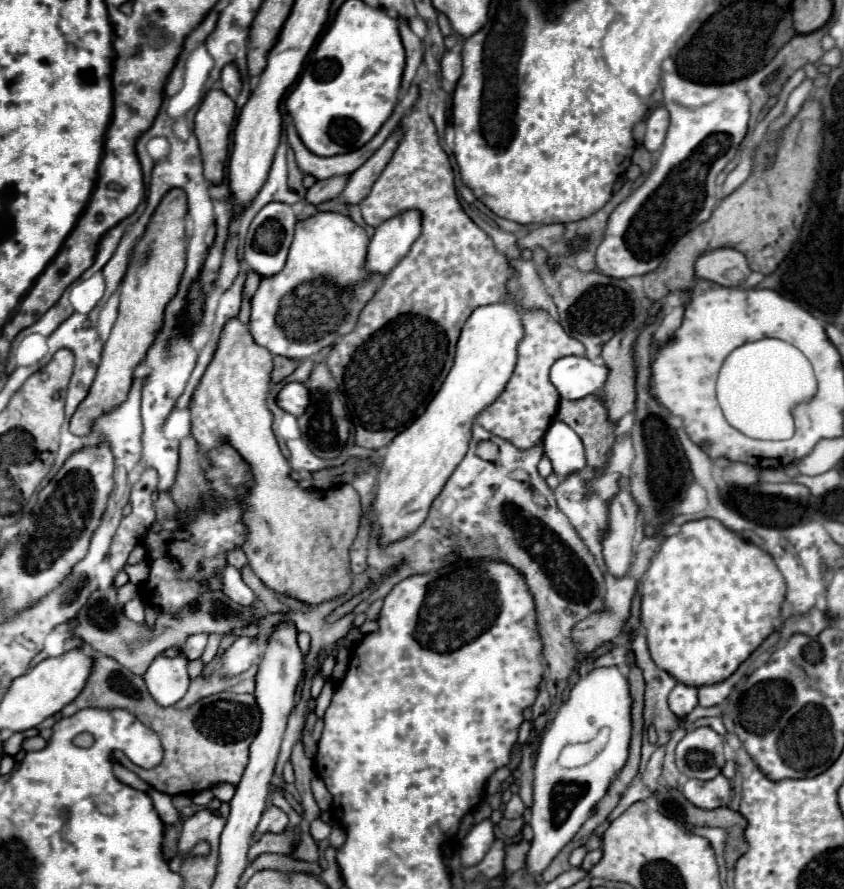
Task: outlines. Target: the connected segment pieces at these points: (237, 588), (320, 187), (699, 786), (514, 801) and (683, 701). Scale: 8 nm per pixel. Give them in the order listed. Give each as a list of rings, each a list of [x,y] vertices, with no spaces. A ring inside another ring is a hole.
[[[226,566],[226,570],[222,572],[222,582],[224,582],[222,592],[224,592],[230,600],[234,600],[234,602],[238,602],[238,604],[242,604],[242,606],[250,606],[250,604],[256,600],[254,592],[244,584],[242,574],[240,574],[238,568]]]
[[[332,176],[332,178],[326,178],[326,180],[318,180],[306,194],[306,200],[310,204],[322,204],[326,200],[332,200],[336,196],[340,196],[340,192],[344,190],[346,182],[350,180],[350,176]]]
[[[718,774],[710,782],[688,780],[682,786],[682,794],[698,808],[714,810],[720,806],[728,806],[732,798],[732,786],[724,774]]]
[[[512,794],[512,798],[508,800],[508,804],[506,804],[506,808],[504,808],[504,816],[506,818],[518,818],[518,816],[522,816],[524,814],[524,802],[520,800],[520,796],[518,794]]]
[[[680,682],[668,696],[668,706],[678,718],[684,718],[688,712],[692,712],[696,704],[698,704],[698,690]]]

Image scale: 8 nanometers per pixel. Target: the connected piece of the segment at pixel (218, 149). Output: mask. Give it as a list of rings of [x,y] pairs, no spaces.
[[[210,90],[200,104],[196,118],[194,118],[194,134],[200,142],[200,152],[202,152],[202,162],[204,162],[204,178],[210,184],[222,184],[224,180],[224,170],[226,170],[226,160],[228,160],[228,144],[230,144],[230,130],[232,122],[236,116],[236,106],[234,100],[228,94],[222,94],[222,90]]]

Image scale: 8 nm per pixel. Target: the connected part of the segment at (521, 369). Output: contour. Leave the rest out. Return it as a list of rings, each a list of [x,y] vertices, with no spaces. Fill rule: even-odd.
[[[520,308],[524,326],[524,338],[518,344],[518,362],[512,378],[508,380],[502,394],[476,416],[476,424],[514,444],[518,450],[536,446],[558,412],[560,394],[548,378],[552,364],[564,356],[584,356],[584,346],[576,338],[570,338],[560,322],[556,322],[546,310]]]

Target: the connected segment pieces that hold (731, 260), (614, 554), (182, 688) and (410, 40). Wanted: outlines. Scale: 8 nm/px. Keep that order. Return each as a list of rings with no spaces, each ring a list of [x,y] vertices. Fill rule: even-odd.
[[[720,248],[720,250],[706,252],[696,262],[698,278],[704,278],[708,282],[728,286],[728,288],[744,286],[750,272],[752,270],[748,268],[746,256],[732,248]]]
[[[620,480],[620,492],[610,504],[610,524],[606,530],[606,538],[602,542],[604,564],[614,578],[622,578],[628,574],[632,564],[632,544],[636,534],[638,506],[634,504],[630,492],[626,490],[626,480]]]
[[[180,652],[176,658],[154,658],[148,672],[144,674],[148,692],[154,702],[158,702],[160,706],[174,706],[178,700],[184,698],[190,684],[186,664],[188,658],[184,652]]]
[[[400,20],[400,36],[406,48],[406,70],[404,70],[404,80],[402,80],[402,88],[408,88],[416,76],[416,70],[422,62],[424,50],[422,50],[422,42],[420,38],[408,28],[406,20]]]

